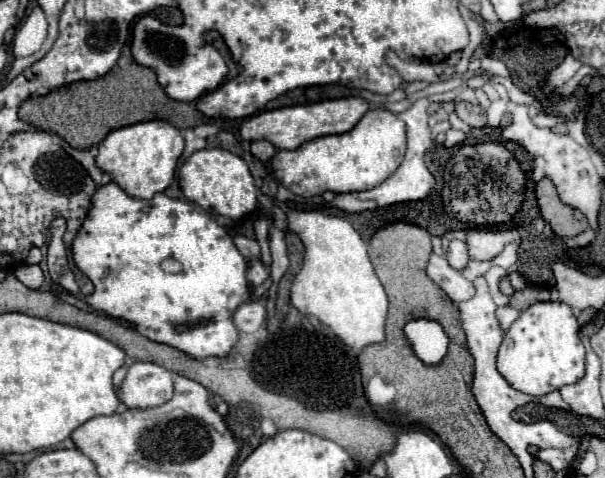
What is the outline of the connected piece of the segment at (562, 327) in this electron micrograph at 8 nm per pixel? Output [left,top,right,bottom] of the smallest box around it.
[497,301,585,397]

